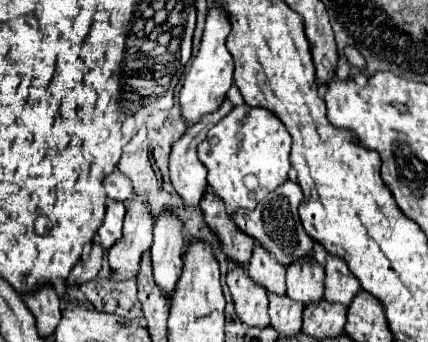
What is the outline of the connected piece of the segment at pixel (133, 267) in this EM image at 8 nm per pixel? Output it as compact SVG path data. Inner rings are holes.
M134 199L126 209L122 239L108 249L112 279L124 281L136 277L140 271L140 257L152 245L152 227L154 219L150 217L150 207Z

